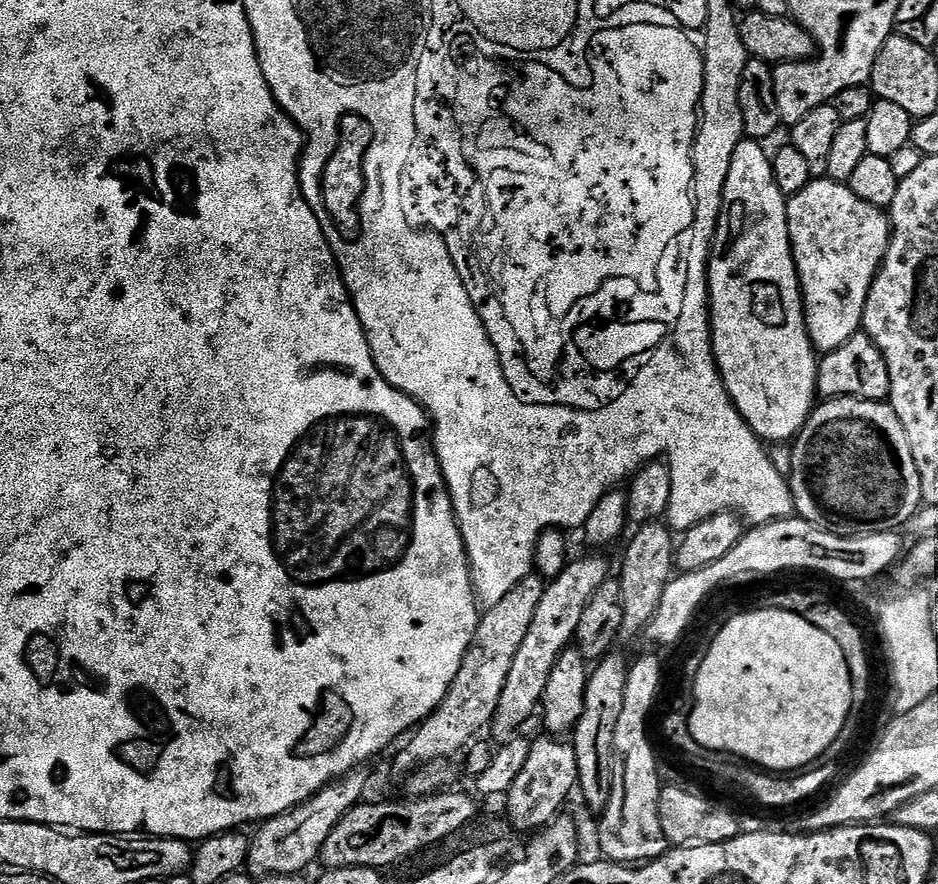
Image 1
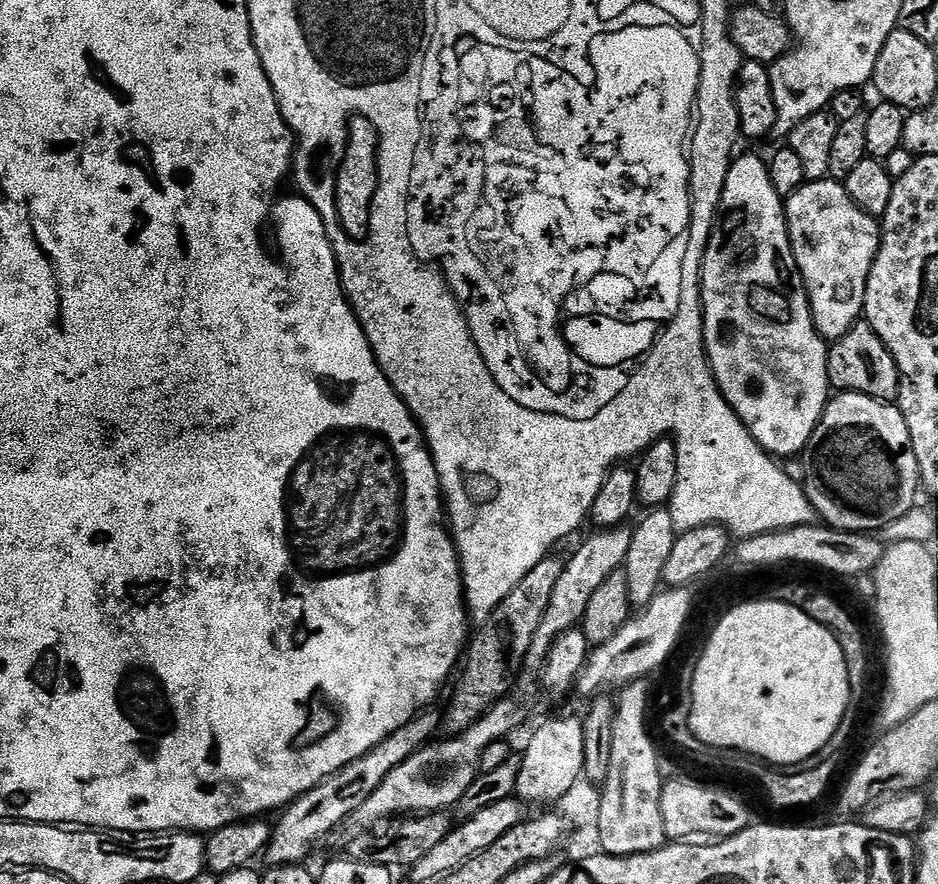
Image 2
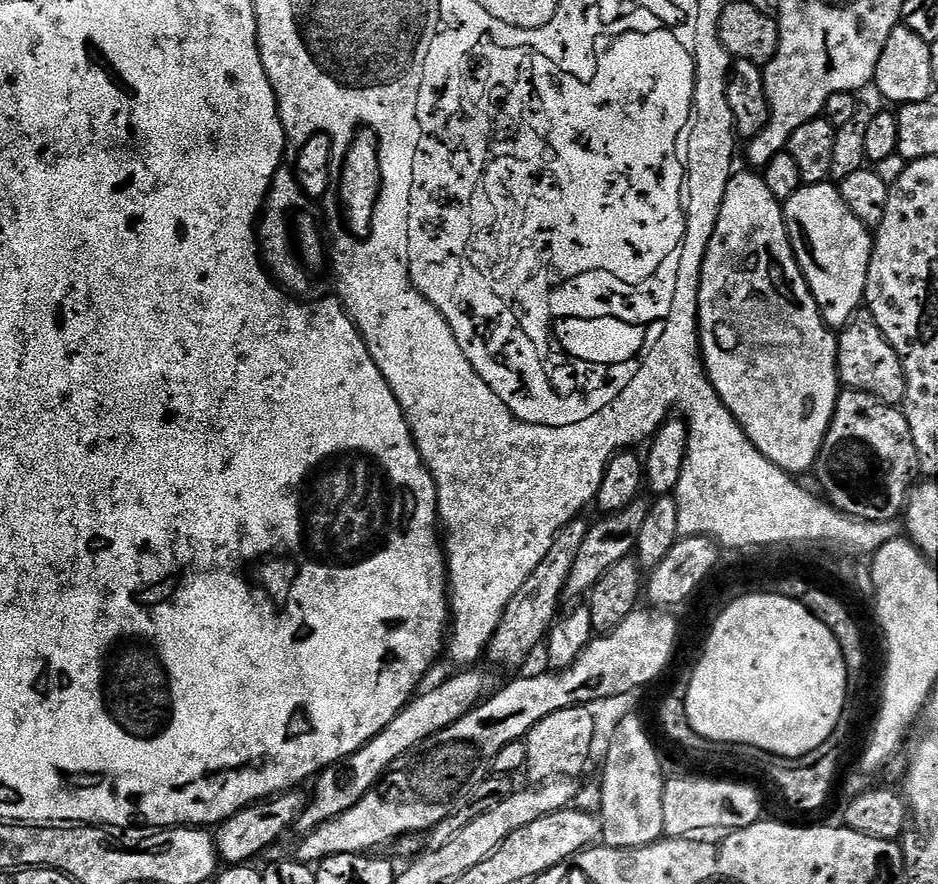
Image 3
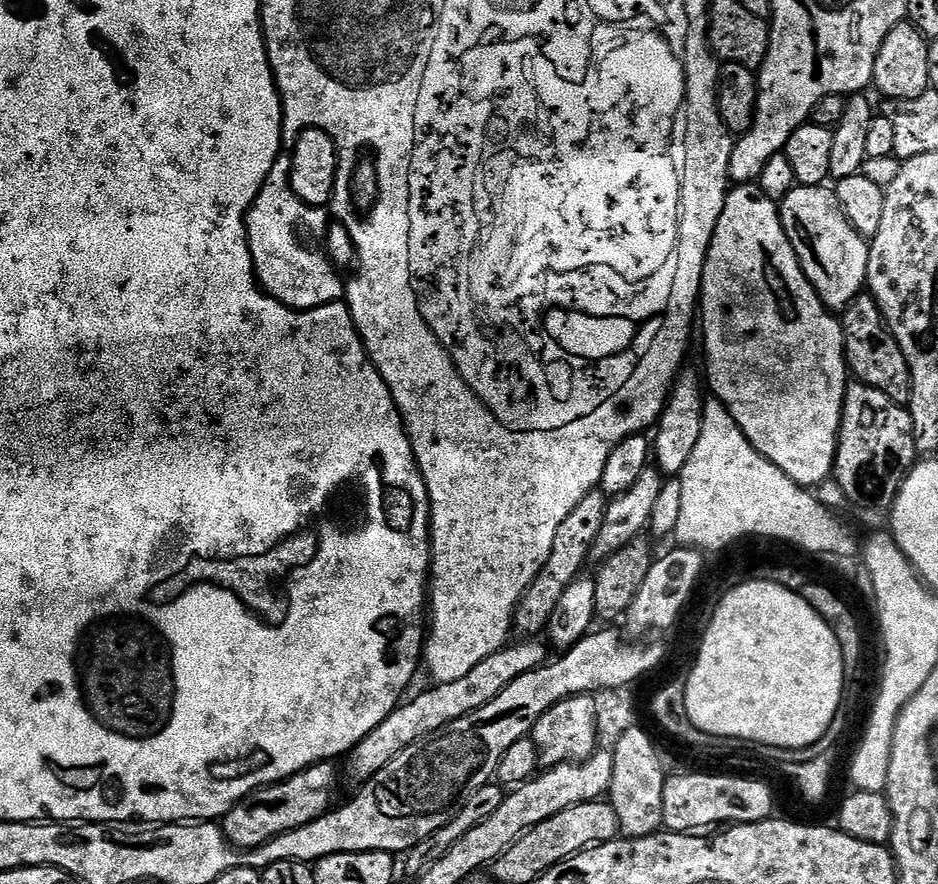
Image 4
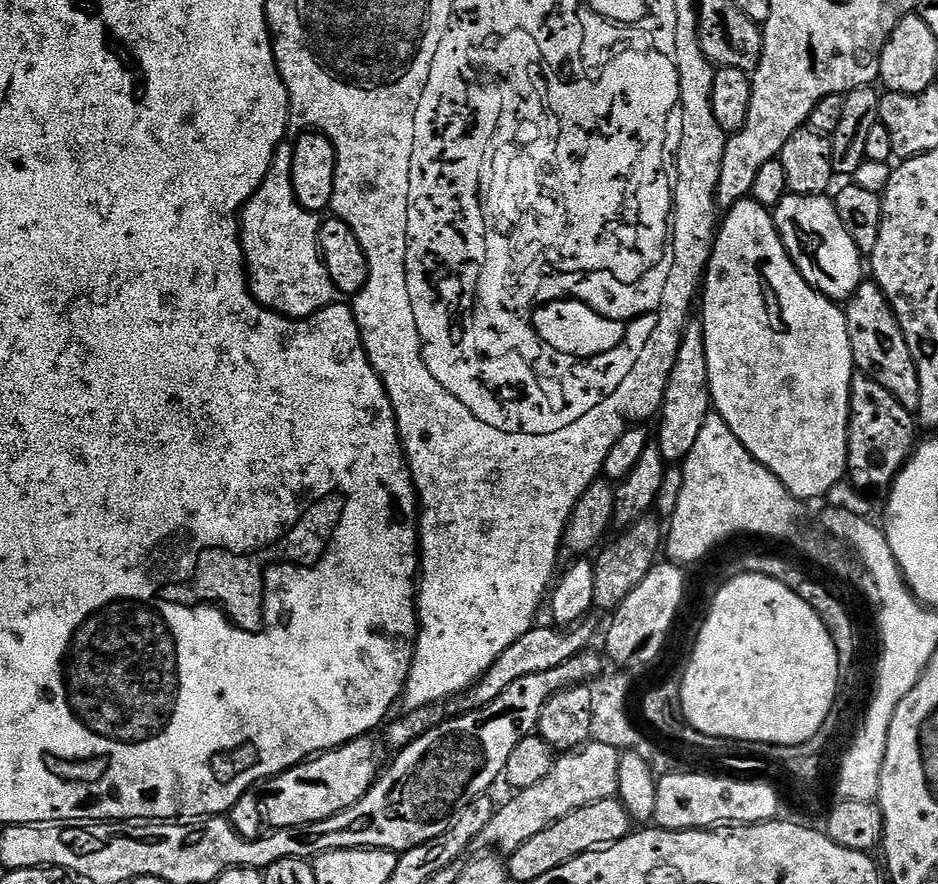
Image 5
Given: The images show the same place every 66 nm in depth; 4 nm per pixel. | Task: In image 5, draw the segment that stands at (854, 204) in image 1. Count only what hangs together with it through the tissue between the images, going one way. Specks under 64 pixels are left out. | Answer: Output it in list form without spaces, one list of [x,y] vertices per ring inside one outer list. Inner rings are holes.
[[[784,196],[774,209],[776,229],[784,240],[790,258],[796,268],[806,278],[806,282],[817,292],[837,302],[847,301],[854,290],[862,283],[866,268],[860,265],[862,254],[846,234],[846,226],[842,226],[842,218],[838,218],[835,199],[822,196]]]

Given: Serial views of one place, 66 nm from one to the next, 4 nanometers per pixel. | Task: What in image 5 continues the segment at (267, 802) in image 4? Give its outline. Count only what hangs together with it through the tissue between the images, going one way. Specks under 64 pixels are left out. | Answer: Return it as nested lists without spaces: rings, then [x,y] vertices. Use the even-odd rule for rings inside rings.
[[[372,738],[352,740],[341,748],[322,752],[319,756],[311,757],[302,764],[287,768],[269,780],[261,780],[253,788],[246,790],[246,794],[242,794],[238,802],[234,802],[232,809],[226,813],[226,818],[232,823],[234,830],[242,834],[244,840],[256,840],[278,828],[293,828],[306,826],[310,822],[322,822],[322,818],[334,818],[334,814],[338,814],[343,808],[349,808],[359,802],[371,790],[372,783],[376,781],[381,771],[380,748]]]

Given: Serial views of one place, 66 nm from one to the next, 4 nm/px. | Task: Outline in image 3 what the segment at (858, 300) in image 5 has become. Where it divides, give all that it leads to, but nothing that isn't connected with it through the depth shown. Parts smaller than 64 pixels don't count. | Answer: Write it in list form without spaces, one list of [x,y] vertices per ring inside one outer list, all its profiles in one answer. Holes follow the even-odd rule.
[[[867,310],[855,312],[850,323],[839,329],[836,341],[836,365],[841,385],[853,392],[865,392],[893,406],[903,405],[906,394],[906,374],[894,346],[878,330]]]

